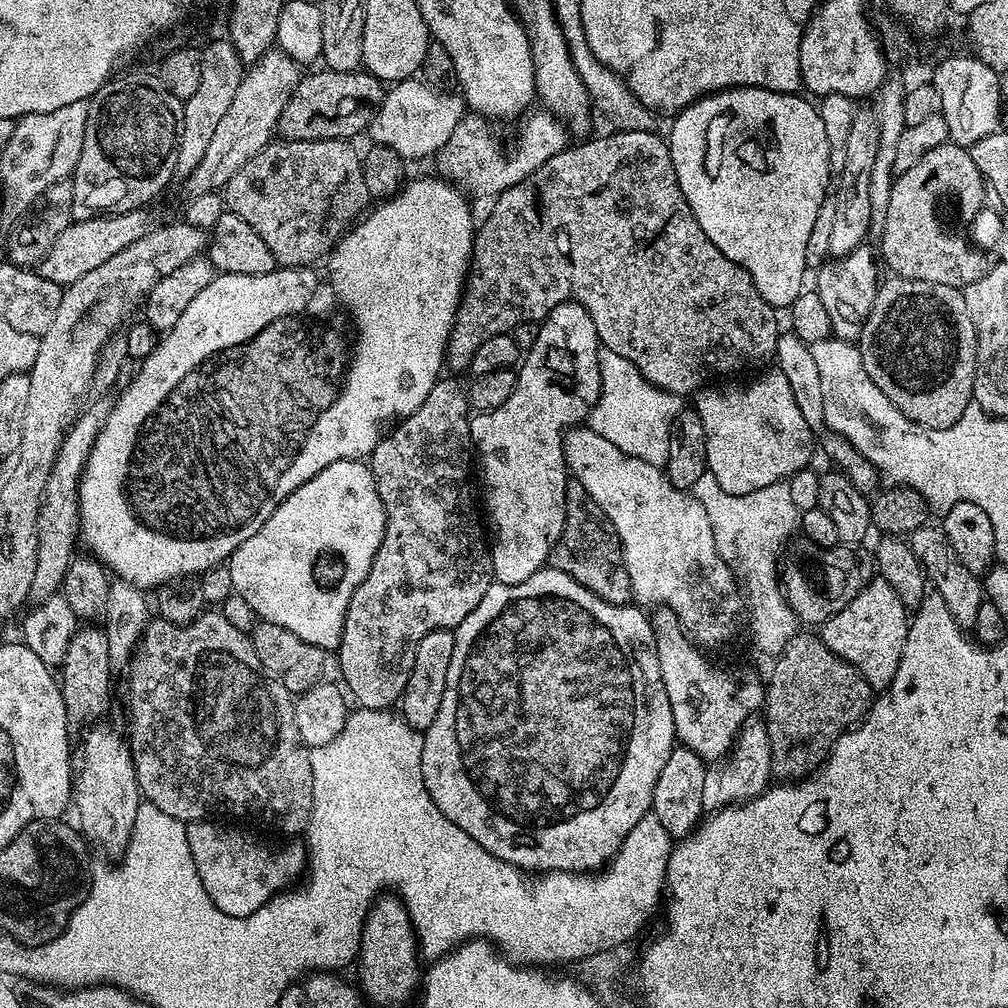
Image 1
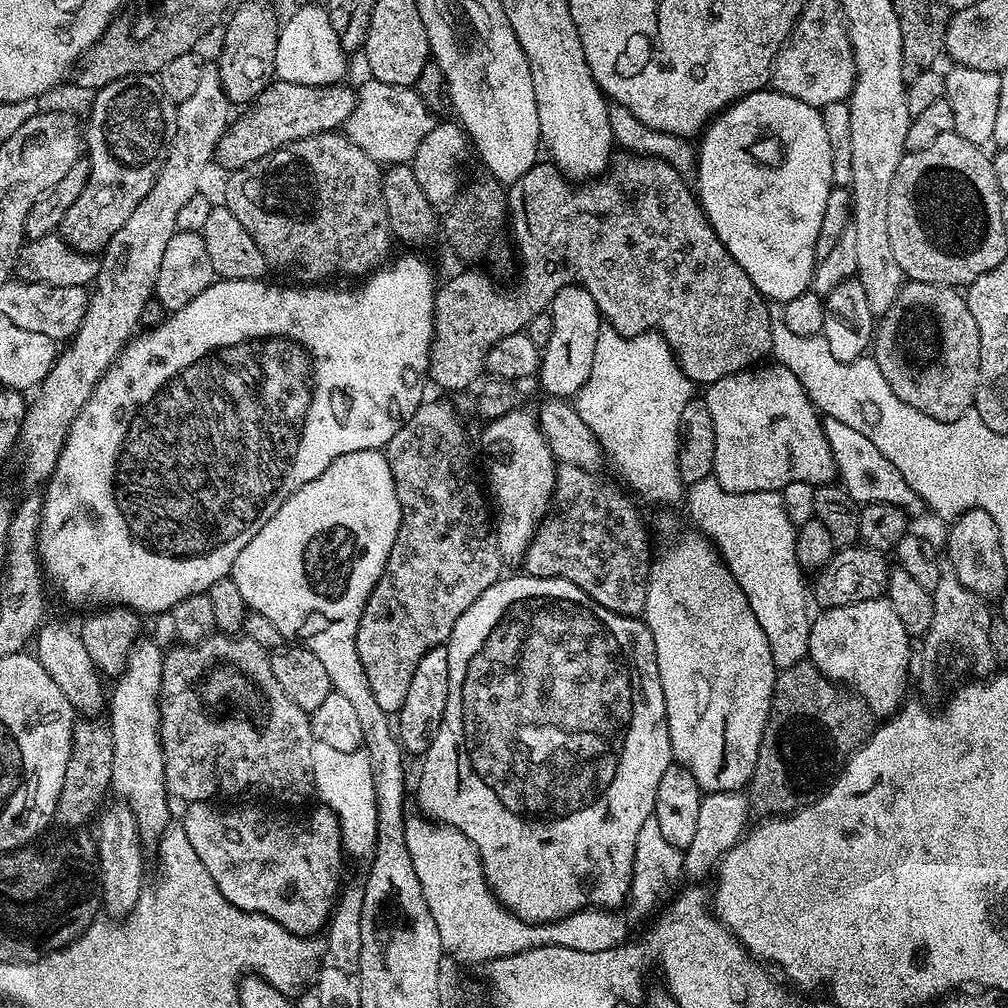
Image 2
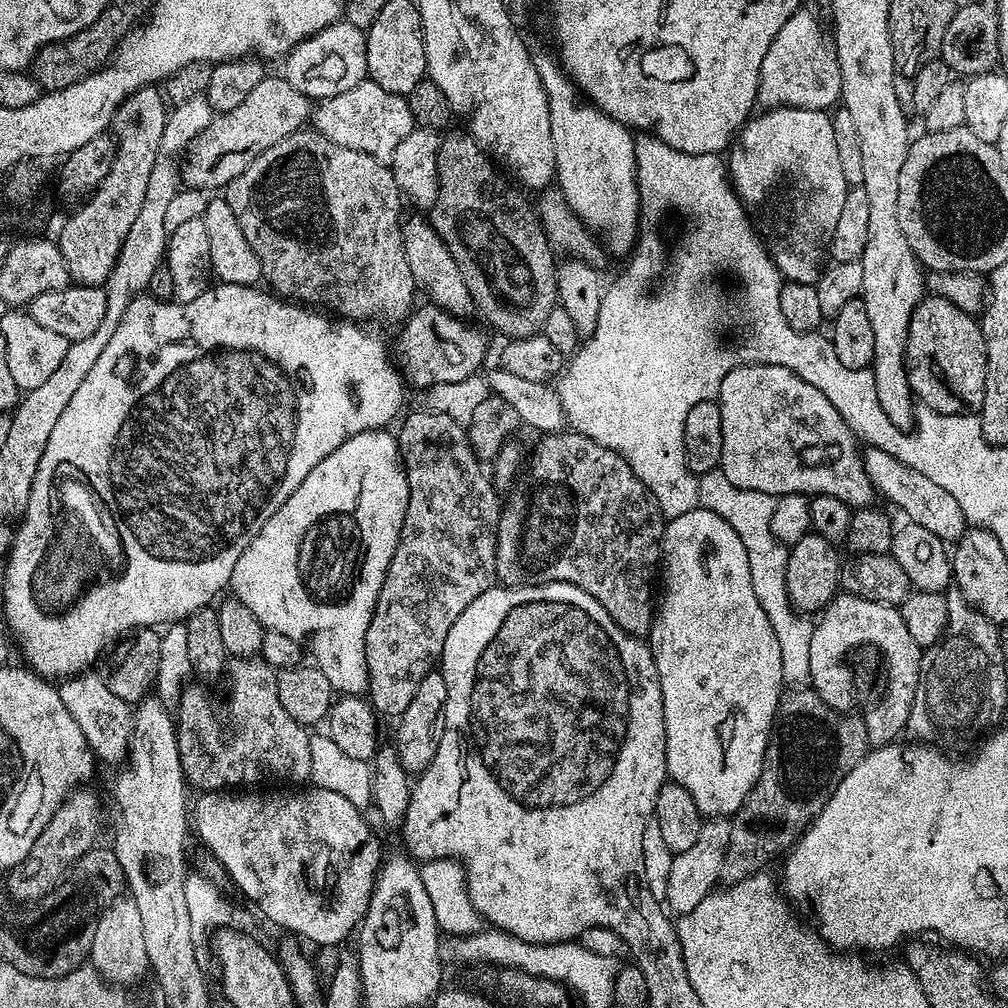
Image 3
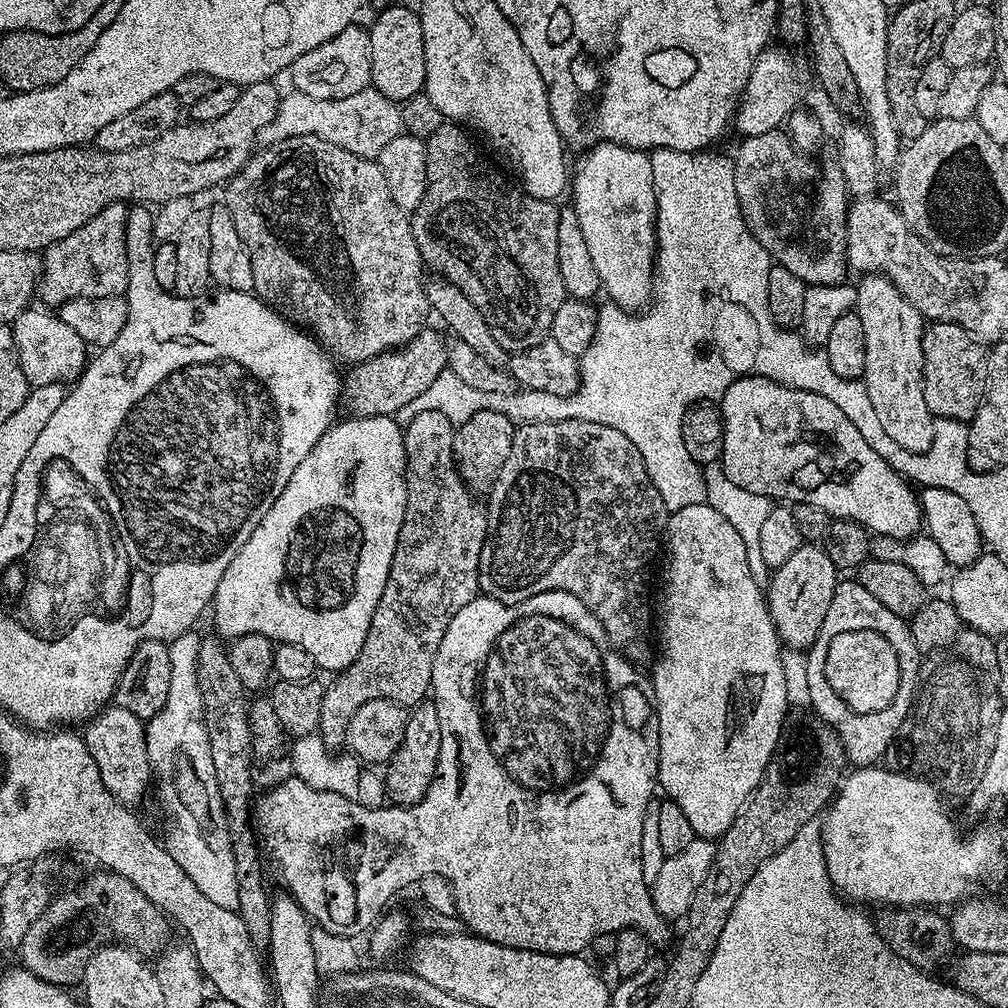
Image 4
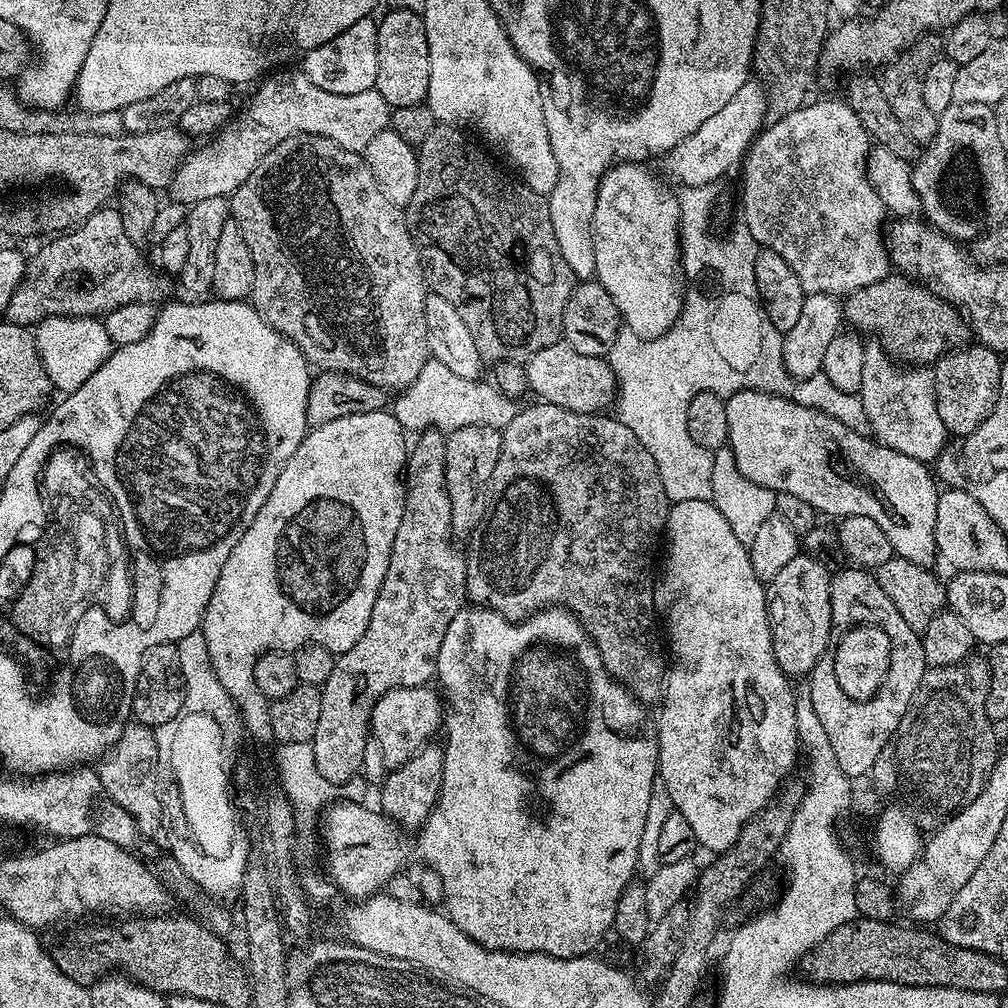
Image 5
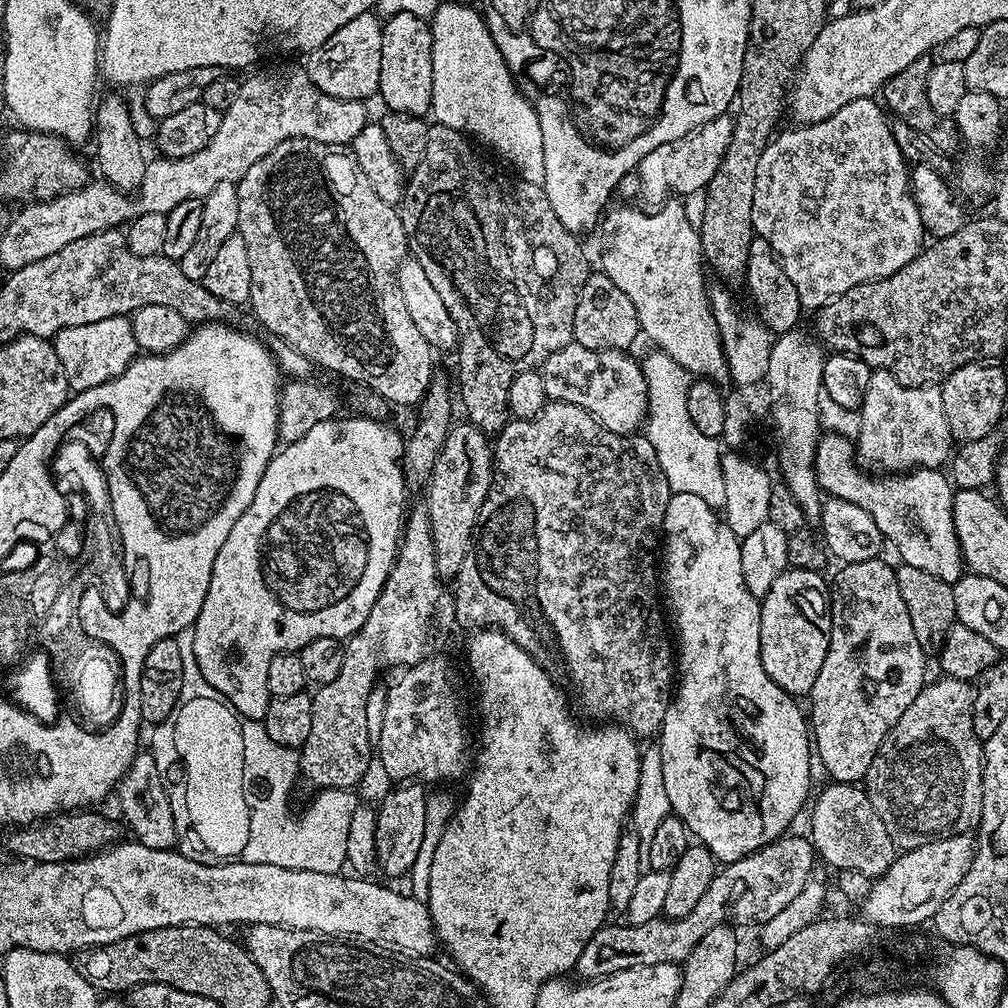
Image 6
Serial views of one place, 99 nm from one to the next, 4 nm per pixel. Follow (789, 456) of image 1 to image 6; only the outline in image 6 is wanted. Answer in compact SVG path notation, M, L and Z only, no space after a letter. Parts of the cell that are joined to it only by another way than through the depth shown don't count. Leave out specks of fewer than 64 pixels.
M831 434L821 435L816 442L816 480L820 483L821 489L828 496L837 496L838 498L846 498L846 502L854 502L854 506L862 506L869 514L870 518L874 518L874 522L878 522L878 530L885 538L889 545L896 547L896 552L900 555L899 559L910 566L918 566L918 570L927 570L928 573L934 574L938 578L942 578L942 582L947 584L955 584L961 576L965 575L966 565L964 555L960 549L958 542L958 534L954 526L954 510L952 509L952 498L954 495L954 485L947 475L943 476L943 471L940 468L914 468L899 474L872 474L876 476L867 476L863 472L865 469L858 463L858 453L854 447L853 441L846 439L844 436L834 436Z

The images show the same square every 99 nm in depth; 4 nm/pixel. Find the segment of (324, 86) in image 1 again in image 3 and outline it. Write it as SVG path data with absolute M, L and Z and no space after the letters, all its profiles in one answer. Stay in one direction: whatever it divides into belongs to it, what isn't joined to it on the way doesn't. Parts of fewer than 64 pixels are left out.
M265 75L264 80L250 90L250 95L239 106L213 115L210 126L193 138L180 169L183 187L205 190L227 188L231 180L238 178L238 174L254 162L254 158L270 150L270 146L282 142L282 138L301 131L309 123L313 108L309 96L302 94L302 90L294 90L283 75Z

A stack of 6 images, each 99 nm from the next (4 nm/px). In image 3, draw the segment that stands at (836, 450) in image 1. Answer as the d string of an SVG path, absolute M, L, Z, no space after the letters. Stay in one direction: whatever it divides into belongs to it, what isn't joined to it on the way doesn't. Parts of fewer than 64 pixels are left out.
M868 446L863 449L862 455L864 469L872 487L881 497L885 496L898 511L904 512L903 519L907 523L923 526L930 530L930 534L945 542L955 542L964 535L966 521L962 506L958 506L958 502L948 491L942 490L942 486L937 486L931 478L926 478L926 474L918 474L918 470L906 466L906 462L898 462L898 458L886 454L886 450Z

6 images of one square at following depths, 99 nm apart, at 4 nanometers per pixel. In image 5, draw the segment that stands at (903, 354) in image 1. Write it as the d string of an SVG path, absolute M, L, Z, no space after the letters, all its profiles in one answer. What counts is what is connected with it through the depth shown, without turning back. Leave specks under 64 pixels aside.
M961 346L946 356L940 357L934 365L936 378L936 401L938 414L942 417L945 433L952 432L957 438L969 436L992 413L996 391L1000 385L1001 353L983 346Z

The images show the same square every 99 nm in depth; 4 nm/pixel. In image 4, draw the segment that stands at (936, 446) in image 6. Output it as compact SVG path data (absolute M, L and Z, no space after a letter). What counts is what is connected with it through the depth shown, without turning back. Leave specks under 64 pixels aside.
M868 274L863 277L864 281L856 284L856 306L854 311L858 314L858 318L862 318L862 331L866 334L866 370L862 377L866 390L870 394L870 403L874 405L874 411L878 413L878 422L882 422L882 430L886 430L886 434L890 434L890 438L894 438L894 442L898 442L898 446L902 446L902 450L910 450L911 452L925 452L930 450L930 446L934 442L934 426L936 420L933 417L930 406L926 402L926 394L924 393L924 329L926 327L925 317L921 316L911 302L906 299L902 293L896 289L895 285L888 280L883 274Z

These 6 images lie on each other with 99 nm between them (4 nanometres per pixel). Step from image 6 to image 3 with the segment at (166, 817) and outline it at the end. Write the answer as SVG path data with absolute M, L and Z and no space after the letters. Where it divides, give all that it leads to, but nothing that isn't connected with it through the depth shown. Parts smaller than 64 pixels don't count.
M94 672L81 673L79 676L65 679L58 688L63 705L69 711L74 722L90 745L93 757L100 763L121 765L128 755L129 742L132 738L131 705L117 698L106 686L101 675Z

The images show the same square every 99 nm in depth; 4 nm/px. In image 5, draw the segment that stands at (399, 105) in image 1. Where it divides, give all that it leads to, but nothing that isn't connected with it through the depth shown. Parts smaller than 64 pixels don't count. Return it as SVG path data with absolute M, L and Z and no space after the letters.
M288 70L269 75L259 85L261 88L253 94L244 113L241 116L239 113L227 125L217 144L208 144L197 152L196 149L189 151L170 185L171 199L175 203L191 206L206 202L206 198L231 197L238 186L254 174L254 166L262 162L264 155L274 150L278 142L291 136L324 136L346 150L363 153L364 148L370 146L371 139L389 127L388 103L375 88L362 90L362 94L330 94L330 90L314 86L303 70L284 71Z

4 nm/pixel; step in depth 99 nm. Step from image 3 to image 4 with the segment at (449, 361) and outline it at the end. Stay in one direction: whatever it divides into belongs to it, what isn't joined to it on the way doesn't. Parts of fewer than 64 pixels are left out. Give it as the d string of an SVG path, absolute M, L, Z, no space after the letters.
M421 330L410 342L391 352L384 352L362 364L353 364L342 380L339 399L349 408L353 417L395 417L406 402L414 402L448 368L448 344L436 332Z

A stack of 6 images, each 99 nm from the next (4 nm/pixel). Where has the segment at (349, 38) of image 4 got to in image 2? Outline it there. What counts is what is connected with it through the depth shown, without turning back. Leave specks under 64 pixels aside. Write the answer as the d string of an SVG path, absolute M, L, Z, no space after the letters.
M302 5L289 20L283 21L280 42L282 55L276 60L276 67L286 74L290 82L298 82L302 86L326 86L341 83L345 79L349 57L340 44L334 26L330 26L327 7Z

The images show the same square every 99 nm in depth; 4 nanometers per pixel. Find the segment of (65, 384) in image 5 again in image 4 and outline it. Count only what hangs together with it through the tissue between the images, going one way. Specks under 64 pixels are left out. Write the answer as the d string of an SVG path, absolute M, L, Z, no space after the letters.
M29 306L10 325L22 366L22 374L26 374L29 385L32 386L58 384L79 377L90 356L85 341L77 331L71 326L66 326L66 322L62 322L59 314L52 313L51 316L48 312L51 311L40 306Z

